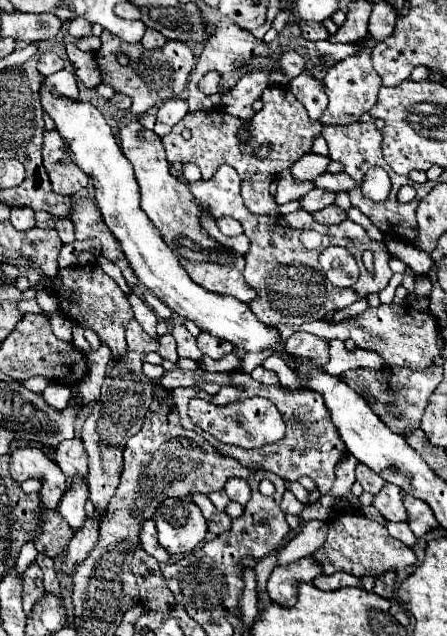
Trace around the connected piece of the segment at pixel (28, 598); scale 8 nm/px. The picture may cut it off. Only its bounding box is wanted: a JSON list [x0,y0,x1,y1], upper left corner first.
[24,562,44,616]

